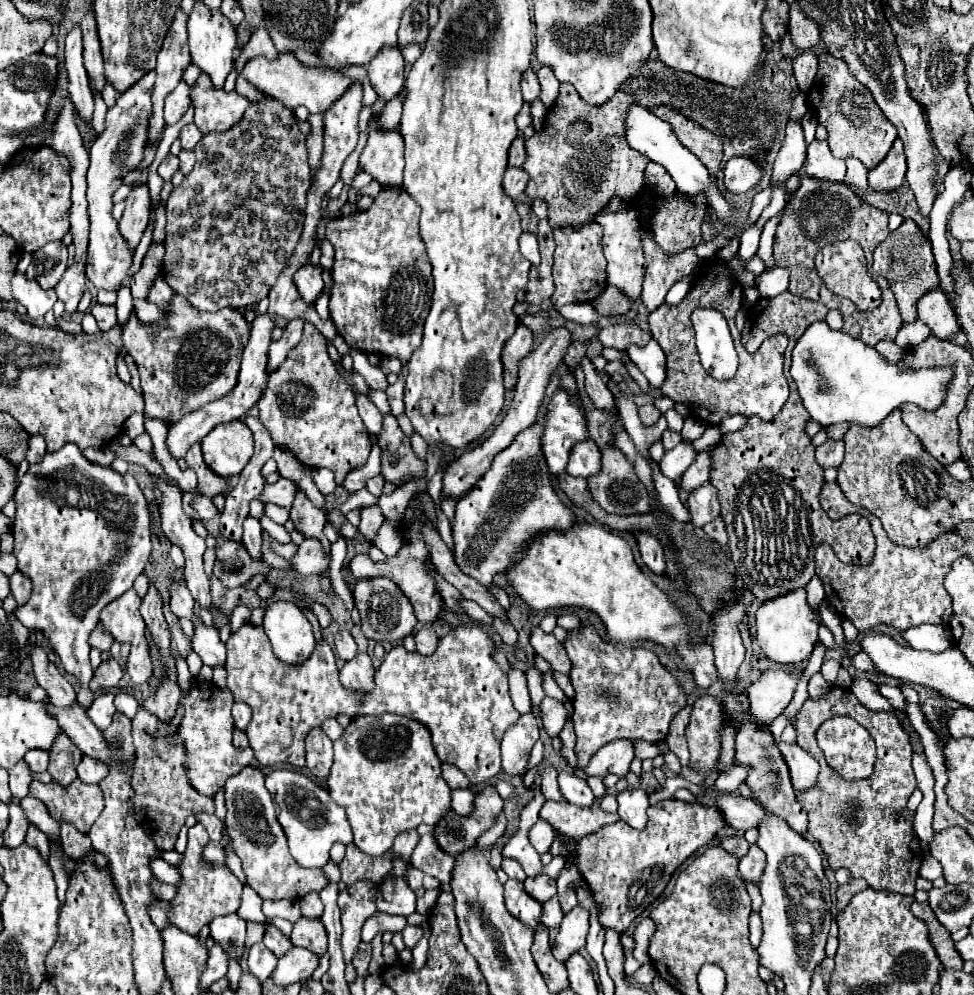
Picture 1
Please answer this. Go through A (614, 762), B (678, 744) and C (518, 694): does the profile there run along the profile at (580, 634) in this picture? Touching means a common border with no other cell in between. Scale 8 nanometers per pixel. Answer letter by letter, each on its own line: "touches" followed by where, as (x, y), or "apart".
A: touches (604, 745)
B: touches (672, 720)
C: apart

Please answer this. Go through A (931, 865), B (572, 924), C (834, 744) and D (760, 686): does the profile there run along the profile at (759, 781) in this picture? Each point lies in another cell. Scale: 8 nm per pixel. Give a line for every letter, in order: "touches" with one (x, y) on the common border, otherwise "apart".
A: apart
B: apart
C: apart
D: touches (754, 723)

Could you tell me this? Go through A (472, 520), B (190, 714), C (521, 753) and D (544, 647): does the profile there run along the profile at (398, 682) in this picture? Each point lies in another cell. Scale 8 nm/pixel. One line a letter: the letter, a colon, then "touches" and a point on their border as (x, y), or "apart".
A: apart
B: touches (231, 693)
C: touches (501, 740)
D: apart

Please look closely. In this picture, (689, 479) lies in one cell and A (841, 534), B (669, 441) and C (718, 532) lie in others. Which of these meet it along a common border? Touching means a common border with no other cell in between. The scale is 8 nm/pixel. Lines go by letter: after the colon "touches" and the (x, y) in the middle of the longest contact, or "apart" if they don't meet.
A: touches (710, 463)
B: apart
C: apart

